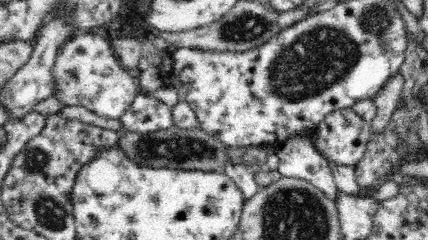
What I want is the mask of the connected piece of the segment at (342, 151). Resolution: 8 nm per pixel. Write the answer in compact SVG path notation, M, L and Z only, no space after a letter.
M352 107L345 109L335 109L319 123L314 133L317 135L316 149L320 154L330 161L338 163L339 166L355 166L361 159L367 149L367 142L372 136L371 125L366 123Z

